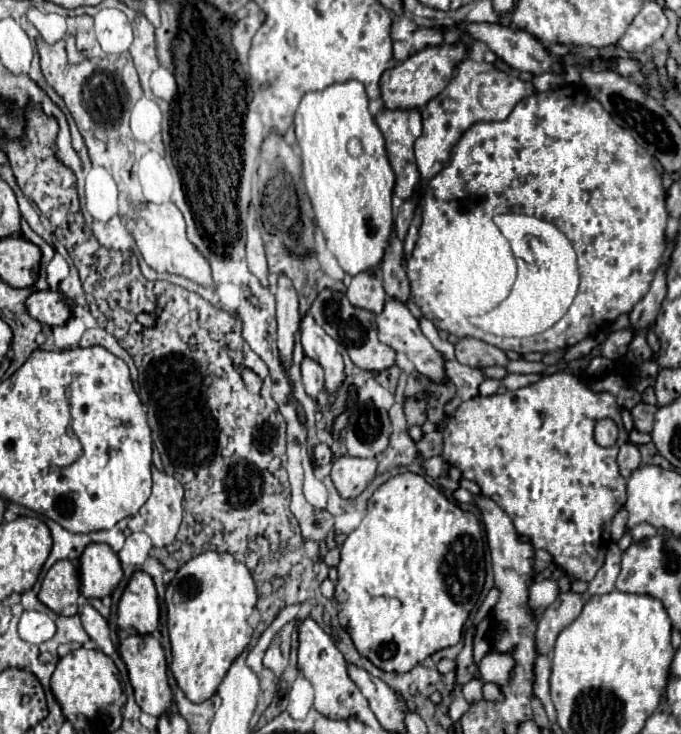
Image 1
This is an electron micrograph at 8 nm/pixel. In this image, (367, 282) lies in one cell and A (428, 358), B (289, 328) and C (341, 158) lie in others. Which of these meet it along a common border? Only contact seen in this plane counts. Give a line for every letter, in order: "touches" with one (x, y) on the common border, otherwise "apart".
A: touches (382, 306)
B: apart
C: touches (365, 270)

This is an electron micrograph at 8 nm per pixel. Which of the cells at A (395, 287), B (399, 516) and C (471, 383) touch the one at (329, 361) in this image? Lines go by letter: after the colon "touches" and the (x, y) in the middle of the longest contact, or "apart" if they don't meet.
A: apart
B: apart
C: apart

